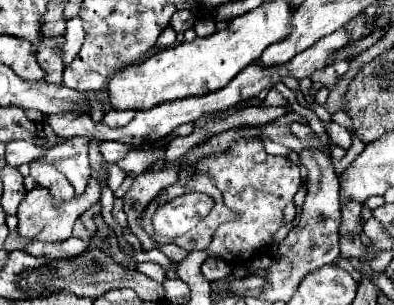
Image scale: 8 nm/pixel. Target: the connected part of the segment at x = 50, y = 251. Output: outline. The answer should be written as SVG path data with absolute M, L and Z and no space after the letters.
M71 237L63 243L37 243L37 241L27 241L23 247L27 253L35 255L35 257L51 257L51 259L73 259L77 255L83 255L89 245L79 239L79 237Z

